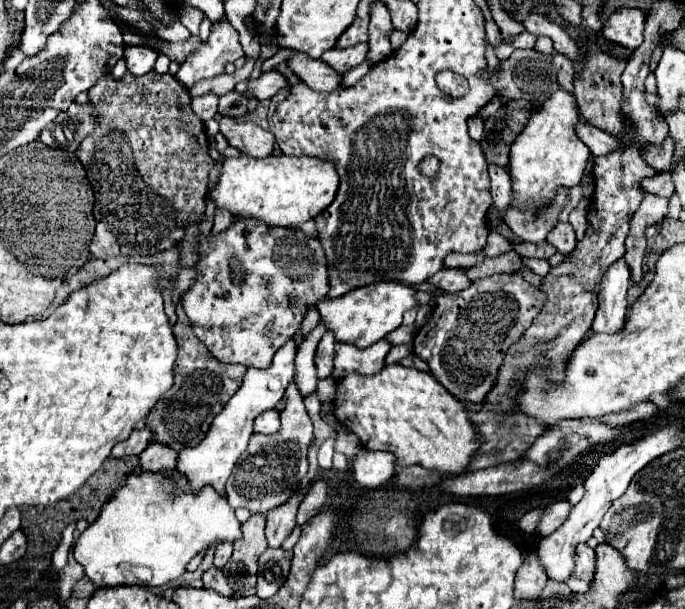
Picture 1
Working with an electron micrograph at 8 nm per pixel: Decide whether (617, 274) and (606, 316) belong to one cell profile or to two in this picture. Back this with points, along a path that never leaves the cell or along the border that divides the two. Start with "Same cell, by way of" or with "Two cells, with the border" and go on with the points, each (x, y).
Same cell, by way of (608, 314)

